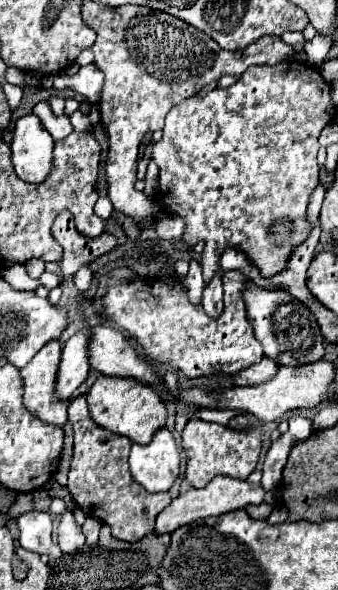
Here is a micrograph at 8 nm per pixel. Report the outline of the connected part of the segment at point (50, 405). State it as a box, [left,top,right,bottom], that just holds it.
[19,340,67,428]

